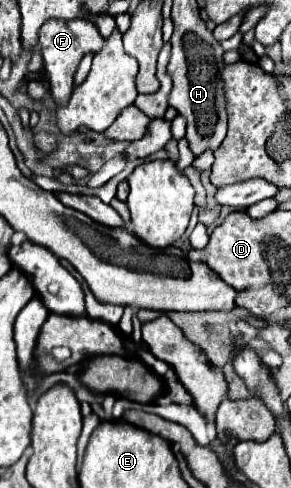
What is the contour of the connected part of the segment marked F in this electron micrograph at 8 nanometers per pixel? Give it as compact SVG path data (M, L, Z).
M85 18L81 20L47 20L39 32L41 56L45 62L45 70L51 84L51 96L57 104L67 104L69 96L75 88L73 76L85 52L97 52L103 46L103 38L97 32L97 26Z

